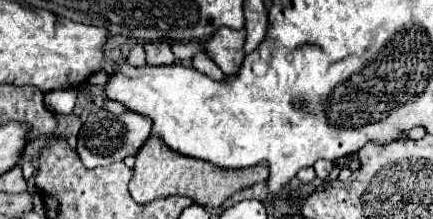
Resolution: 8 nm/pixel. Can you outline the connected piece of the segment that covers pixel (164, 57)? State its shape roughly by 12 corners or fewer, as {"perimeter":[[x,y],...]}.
{"perimeter":[[147,43],[147,65],[171,65],[169,43]]}

